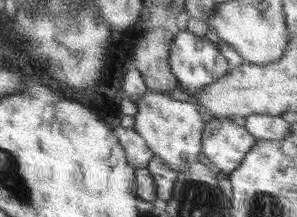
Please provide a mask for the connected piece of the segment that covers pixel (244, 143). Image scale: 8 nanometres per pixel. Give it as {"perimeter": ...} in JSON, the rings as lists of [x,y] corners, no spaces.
{"perimeter":[[[213,118],[205,122],[202,152],[224,174],[239,167],[258,139],[235,119]]]}

